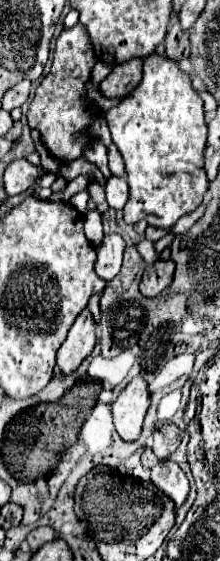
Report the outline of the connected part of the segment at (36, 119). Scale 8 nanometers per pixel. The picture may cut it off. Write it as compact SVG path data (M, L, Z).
M80 22L72 28L64 28L56 40L52 68L36 88L34 100L30 102L28 110L30 128L36 128L42 134L42 140L46 142L52 156L62 162L82 156L84 146L88 146L88 140L84 138L74 140L74 134L82 132L96 116L96 108L90 104L90 100L84 94L84 84L90 78L94 64L96 64L96 54L86 34L86 28Z

